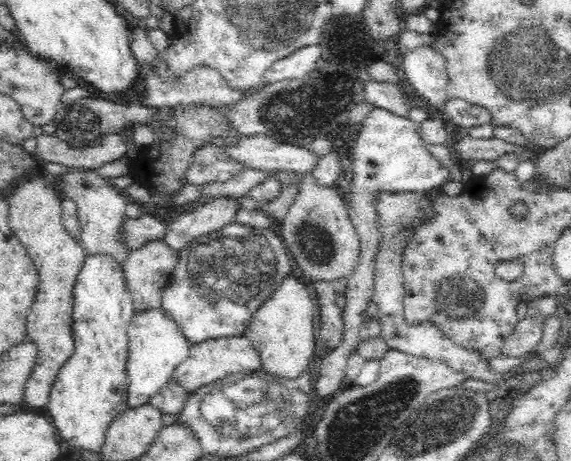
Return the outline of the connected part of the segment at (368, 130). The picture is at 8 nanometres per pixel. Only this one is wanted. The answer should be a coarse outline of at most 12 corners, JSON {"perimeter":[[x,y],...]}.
{"perimeter":[[374,107],[345,181],[360,255],[344,337],[320,363],[314,404],[346,386],[375,292],[380,194],[434,193],[450,171],[409,119]]}

